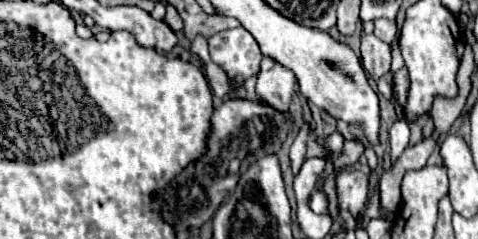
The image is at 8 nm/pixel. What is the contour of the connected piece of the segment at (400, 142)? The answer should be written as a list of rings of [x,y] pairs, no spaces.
[[[396,101],[396,121],[394,125],[390,127],[390,147],[392,147],[392,163],[400,157],[400,153],[408,147],[408,141],[410,141],[410,129],[402,117],[402,111],[400,111],[400,103]]]

